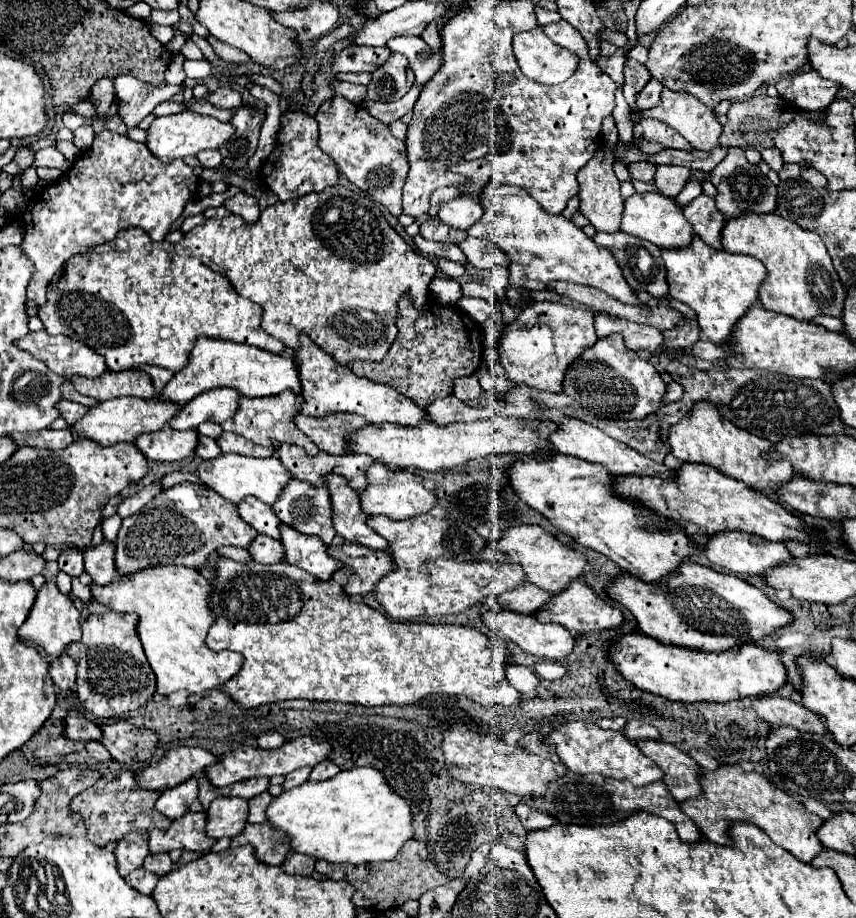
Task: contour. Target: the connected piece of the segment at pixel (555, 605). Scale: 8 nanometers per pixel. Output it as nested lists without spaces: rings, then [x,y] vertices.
[[[572,580],[568,584],[568,590],[562,590],[560,594],[550,596],[550,600],[534,614],[538,622],[554,622],[564,626],[566,630],[572,632],[572,636],[588,634],[588,632],[602,632],[610,628],[618,628],[624,622],[624,616],[618,608],[610,606],[606,600],[596,596],[592,588],[588,588],[582,580]]]

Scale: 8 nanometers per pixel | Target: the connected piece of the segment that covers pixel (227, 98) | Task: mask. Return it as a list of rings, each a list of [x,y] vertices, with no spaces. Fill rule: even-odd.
[[[222,86],[208,96],[208,102],[220,110],[236,110],[242,106],[242,96],[230,86]]]

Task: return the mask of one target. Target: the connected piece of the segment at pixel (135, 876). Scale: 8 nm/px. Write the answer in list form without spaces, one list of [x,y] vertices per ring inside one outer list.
[[[136,868],[132,874],[128,874],[126,878],[124,878],[134,890],[138,890],[138,892],[142,892],[142,894],[152,894],[152,890],[154,890],[154,886],[156,886],[156,882],[158,882],[158,876],[156,874],[152,874],[152,872],[148,872],[148,870],[144,870],[144,868]]]

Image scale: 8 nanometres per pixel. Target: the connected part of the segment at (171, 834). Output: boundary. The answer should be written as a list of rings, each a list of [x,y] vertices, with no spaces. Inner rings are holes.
[[[186,812],[182,818],[174,820],[166,830],[152,828],[148,830],[150,852],[158,854],[158,852],[170,852],[174,848],[208,852],[216,840],[204,834],[204,826],[206,826],[206,812]]]

